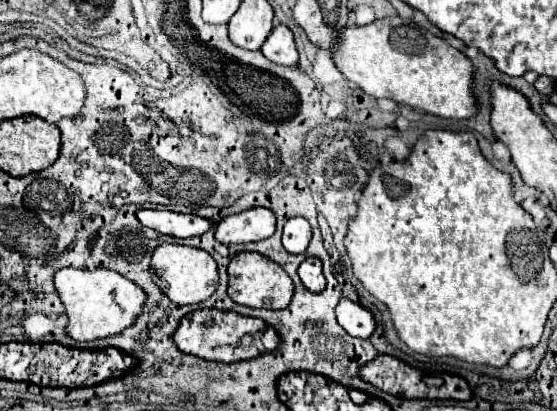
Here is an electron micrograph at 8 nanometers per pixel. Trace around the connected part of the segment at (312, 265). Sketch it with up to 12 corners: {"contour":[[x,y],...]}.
{"contour":[[308,257],[298,275],[308,291],[326,289],[322,261]]}

